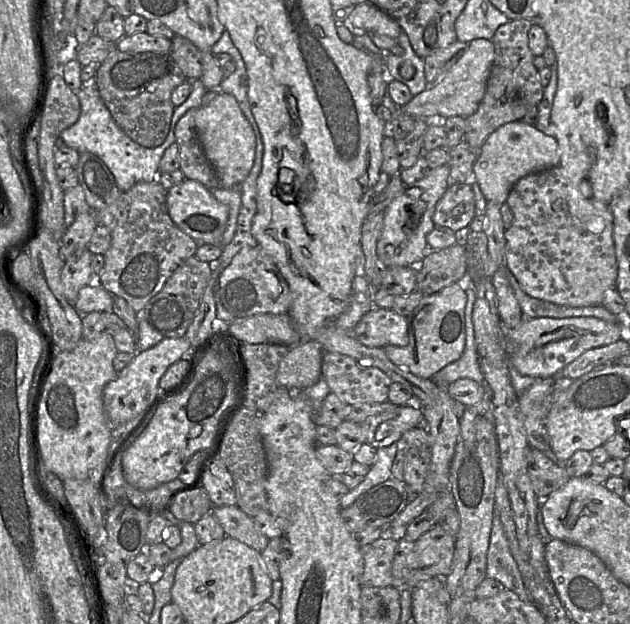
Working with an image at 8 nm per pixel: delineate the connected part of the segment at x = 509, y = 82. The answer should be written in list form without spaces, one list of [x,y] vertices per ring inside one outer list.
[[[513,19],[499,26],[491,41],[495,49],[495,59],[486,83],[486,91],[477,111],[465,118],[466,127],[463,140],[479,154],[486,139],[504,124],[521,121],[527,110],[537,106],[543,97],[544,87],[538,79],[534,66],[534,55],[528,45],[528,32],[532,26],[530,19]]]

